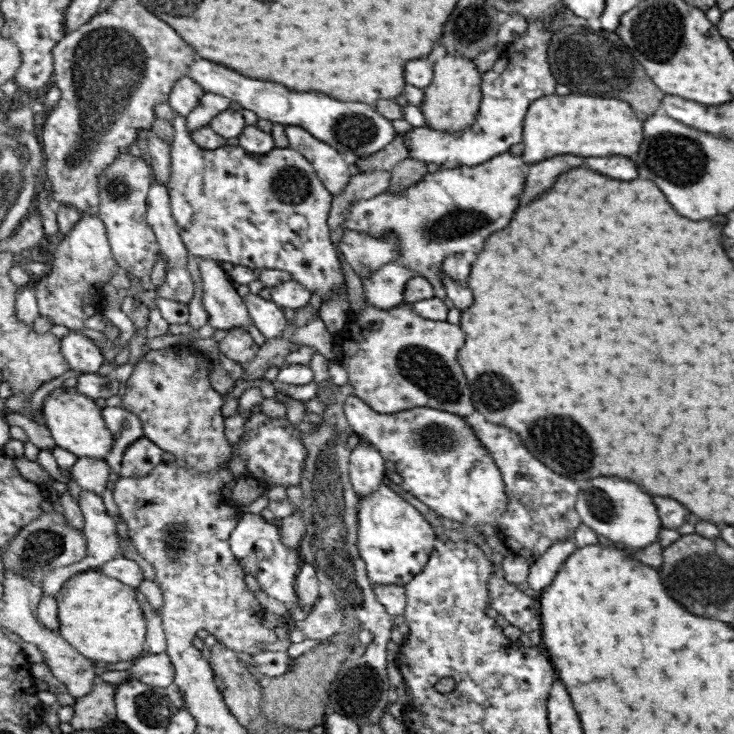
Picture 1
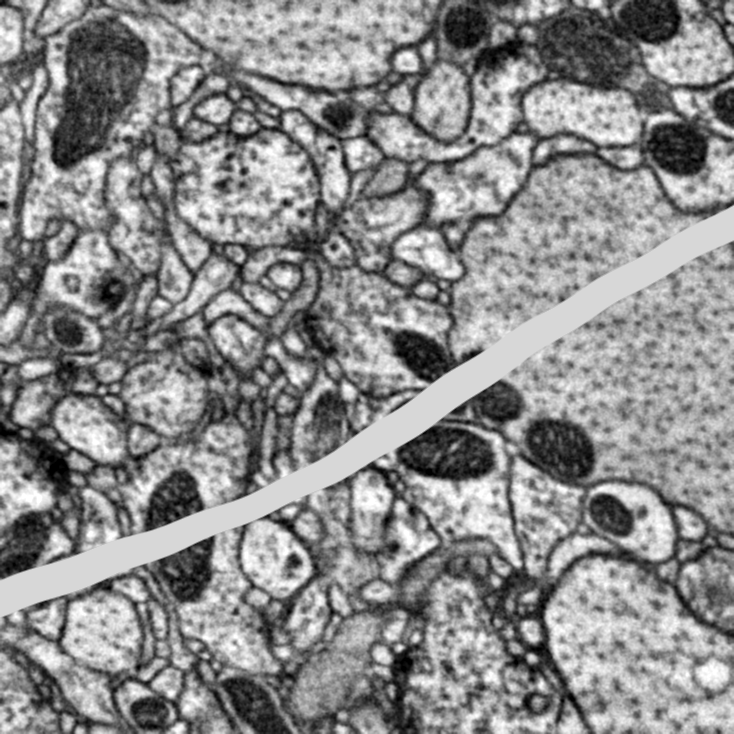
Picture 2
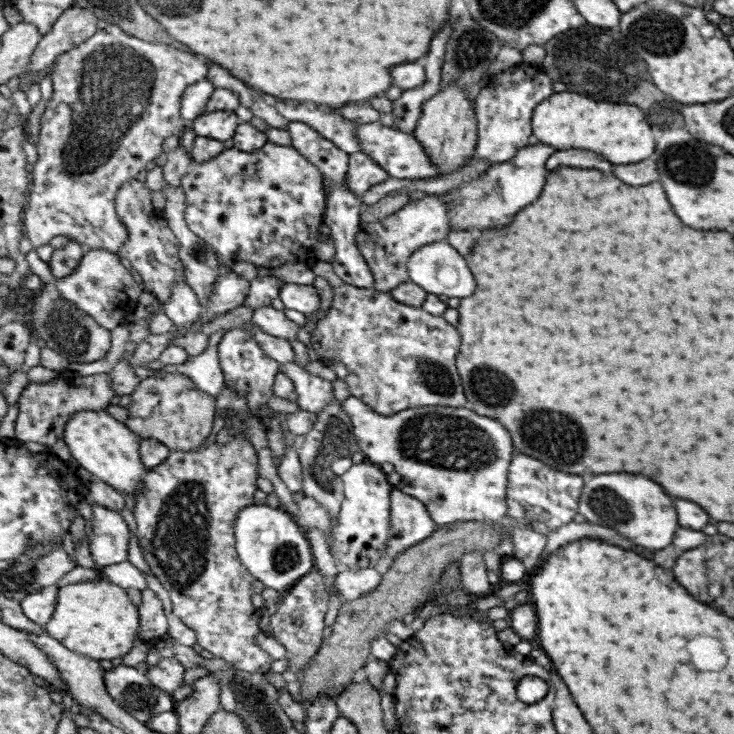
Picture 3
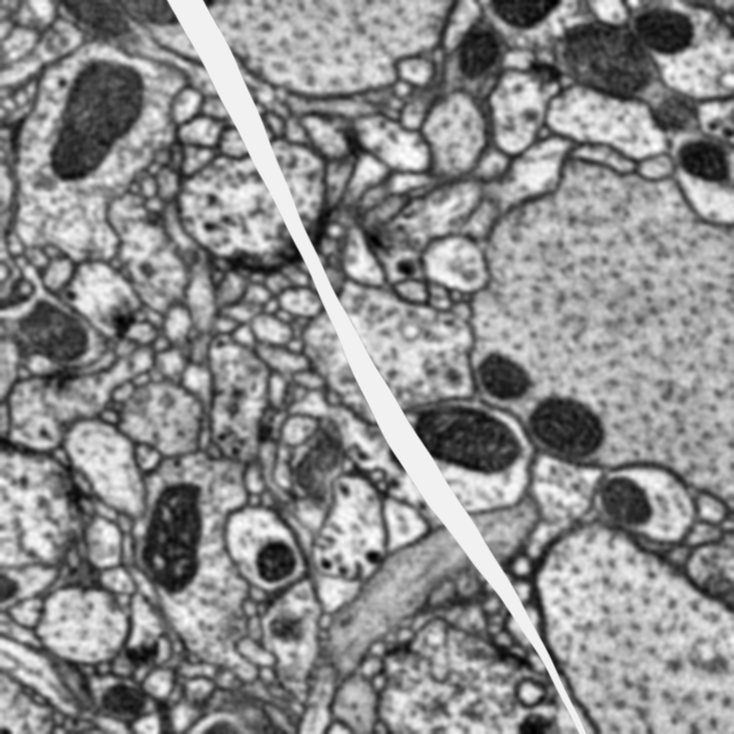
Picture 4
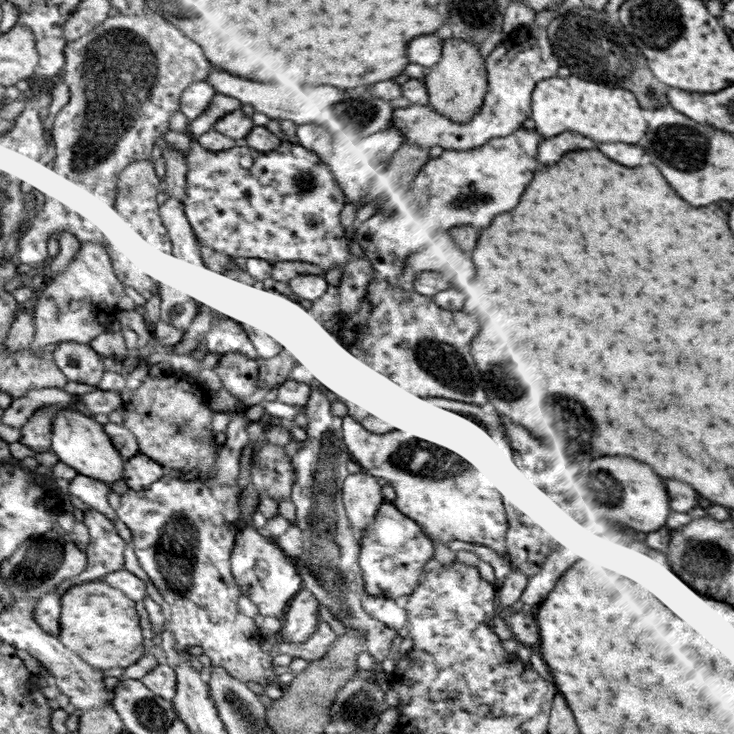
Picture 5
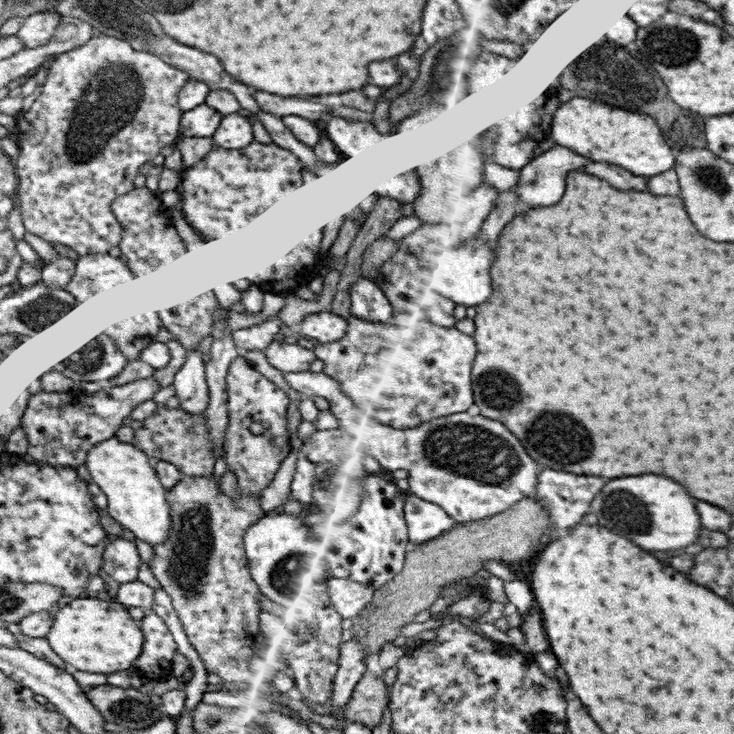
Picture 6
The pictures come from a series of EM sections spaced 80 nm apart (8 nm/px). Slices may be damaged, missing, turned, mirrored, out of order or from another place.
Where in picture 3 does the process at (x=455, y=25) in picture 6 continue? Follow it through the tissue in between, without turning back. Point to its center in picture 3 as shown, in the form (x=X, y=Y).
(x=407, y=111)

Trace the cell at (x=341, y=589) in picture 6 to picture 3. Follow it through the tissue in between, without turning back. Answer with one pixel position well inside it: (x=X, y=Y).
(x=351, y=585)

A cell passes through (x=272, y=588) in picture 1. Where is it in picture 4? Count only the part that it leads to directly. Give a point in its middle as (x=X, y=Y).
(x=266, y=551)

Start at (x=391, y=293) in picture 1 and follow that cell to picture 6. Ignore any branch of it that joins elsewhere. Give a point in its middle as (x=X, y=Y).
(x=465, y=275)

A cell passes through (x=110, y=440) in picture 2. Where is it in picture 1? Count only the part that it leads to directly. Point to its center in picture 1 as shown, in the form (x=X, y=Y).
(x=76, y=423)

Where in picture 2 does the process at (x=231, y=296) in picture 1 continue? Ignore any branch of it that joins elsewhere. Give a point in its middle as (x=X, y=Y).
(x=228, y=302)

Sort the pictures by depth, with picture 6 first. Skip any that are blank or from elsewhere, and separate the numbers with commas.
6, 4, 3, 2, 5, 1

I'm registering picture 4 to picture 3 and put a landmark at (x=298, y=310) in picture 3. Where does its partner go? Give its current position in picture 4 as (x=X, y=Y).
(x=292, y=313)

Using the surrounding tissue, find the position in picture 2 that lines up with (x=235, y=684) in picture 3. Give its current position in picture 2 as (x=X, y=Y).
(x=239, y=692)

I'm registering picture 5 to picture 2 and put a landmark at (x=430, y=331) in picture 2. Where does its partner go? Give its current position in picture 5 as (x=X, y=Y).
(x=453, y=339)

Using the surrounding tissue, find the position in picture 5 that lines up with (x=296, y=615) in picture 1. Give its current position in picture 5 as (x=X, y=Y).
(x=291, y=636)

